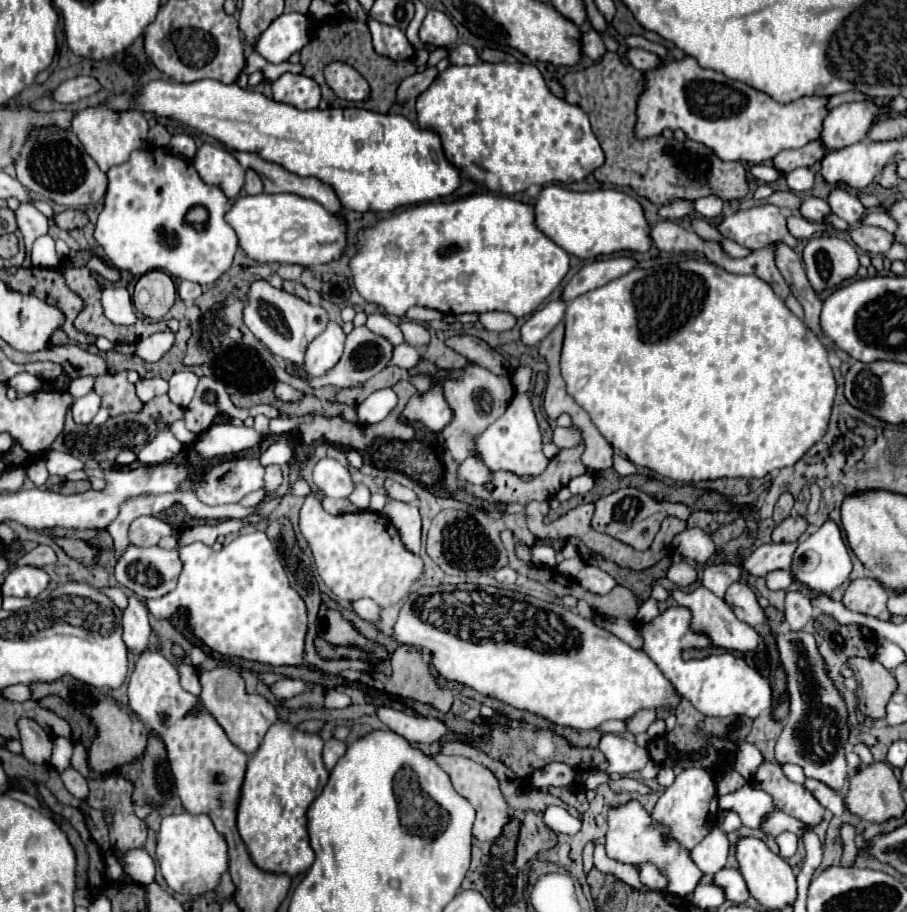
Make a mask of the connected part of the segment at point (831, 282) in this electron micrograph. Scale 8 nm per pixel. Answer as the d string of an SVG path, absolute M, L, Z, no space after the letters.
M838 236L812 238L804 248L806 274L816 294L826 288L836 288L858 272L856 248Z

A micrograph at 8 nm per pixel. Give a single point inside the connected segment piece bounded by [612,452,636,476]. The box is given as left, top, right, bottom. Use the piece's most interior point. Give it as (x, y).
(623, 466)

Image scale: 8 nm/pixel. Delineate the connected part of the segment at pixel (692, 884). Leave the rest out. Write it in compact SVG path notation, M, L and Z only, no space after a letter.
M628 802L626 806L620 806L616 810L608 812L608 832L606 832L606 852L610 858L618 858L628 864L642 864L642 862L654 862L658 868L666 870L670 884L668 892L676 896L686 896L692 892L698 884L698 878L702 872L690 862L688 850L680 850L678 844L666 840L666 830L662 828L652 828L650 826L650 814L638 804L638 802Z

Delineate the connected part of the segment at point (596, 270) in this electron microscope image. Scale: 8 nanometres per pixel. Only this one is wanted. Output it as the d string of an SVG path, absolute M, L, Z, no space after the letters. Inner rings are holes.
M618 256L618 258L610 258L610 260L596 260L592 264L586 264L564 286L560 298L564 302L570 302L570 300L574 300L576 296L580 296L584 292L600 288L600 286L608 284L614 278L620 278L622 274L630 272L632 268L636 268L636 260L626 258L626 256Z

